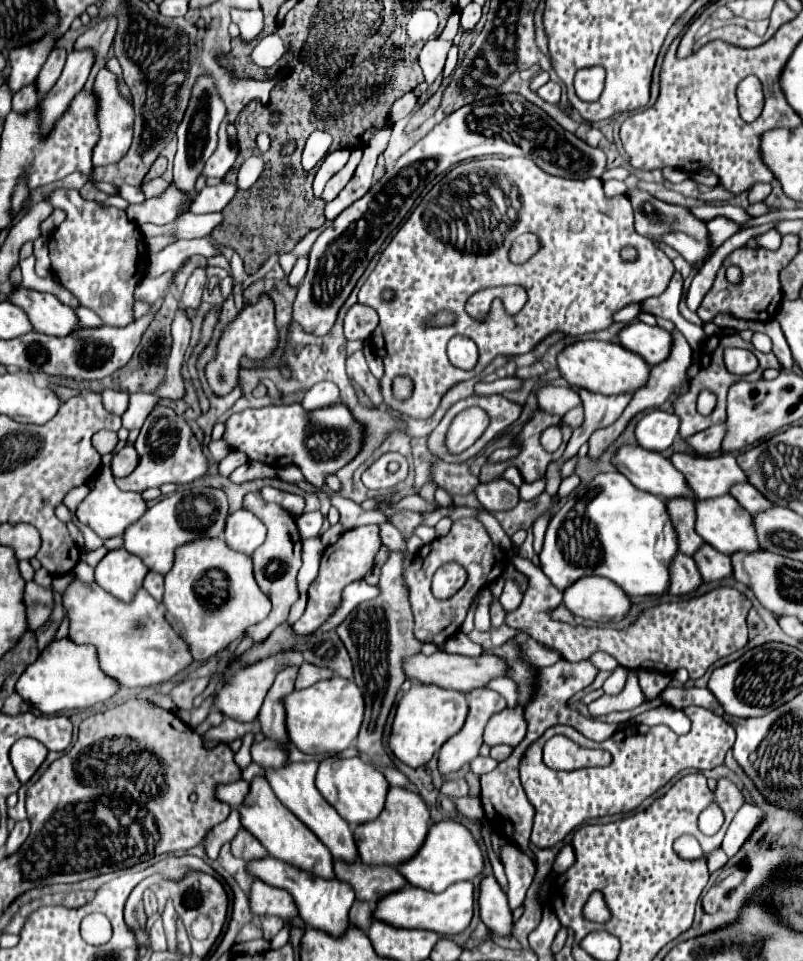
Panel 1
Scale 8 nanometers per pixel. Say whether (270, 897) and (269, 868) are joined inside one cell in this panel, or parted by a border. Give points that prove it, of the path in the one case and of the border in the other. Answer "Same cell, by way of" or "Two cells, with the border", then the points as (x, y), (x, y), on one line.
Two cells, with the border (254, 880), (259, 880), (271, 887), (288, 891), (297, 904), (299, 915), (303, 918), (306, 928)

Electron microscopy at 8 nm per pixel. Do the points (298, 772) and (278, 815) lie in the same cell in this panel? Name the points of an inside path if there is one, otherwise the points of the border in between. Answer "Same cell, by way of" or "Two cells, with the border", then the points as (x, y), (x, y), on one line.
Two cells, with the border (264, 776), (269, 782), (271, 789), (275, 792), (275, 795), (281, 800), (281, 803), (311, 829), (319, 838), (319, 841), (329, 849), (334, 860)

